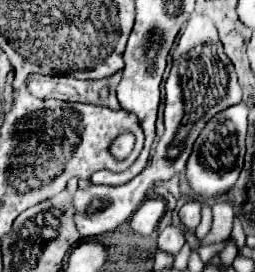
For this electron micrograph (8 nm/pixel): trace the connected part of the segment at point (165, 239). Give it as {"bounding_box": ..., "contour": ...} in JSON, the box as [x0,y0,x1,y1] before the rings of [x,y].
{"bounding_box":[157,224,185,256],"contour":[[[169,224],[169,226],[159,234],[159,240],[157,240],[159,248],[161,248],[163,252],[167,252],[167,254],[173,254],[173,256],[181,250],[183,242],[185,242],[185,230],[183,230],[181,226],[175,226],[175,224]]]}

